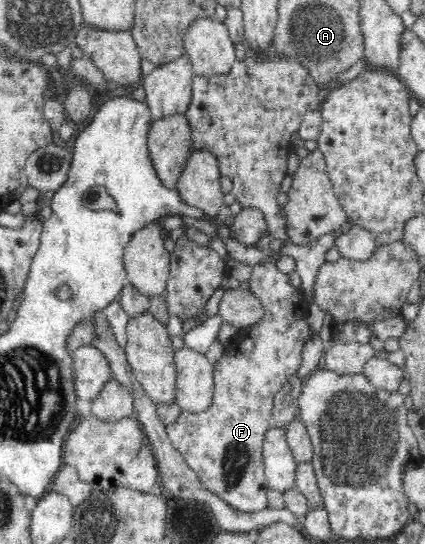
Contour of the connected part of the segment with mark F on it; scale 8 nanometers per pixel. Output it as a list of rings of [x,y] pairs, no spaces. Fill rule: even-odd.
[[[267,257],[264,261],[260,261],[254,267],[252,267],[252,274],[250,274],[250,280],[248,280],[248,288],[249,291],[258,298],[260,304],[264,307],[265,314],[262,318],[259,318],[259,321],[256,321],[253,325],[250,325],[246,330],[240,328],[236,333],[235,339],[231,344],[234,344],[234,348],[236,348],[236,356],[226,356],[226,360],[224,360],[224,356],[213,365],[213,393],[211,405],[208,406],[207,409],[203,411],[198,411],[195,413],[194,411],[186,411],[182,410],[180,414],[178,414],[178,418],[172,422],[172,424],[168,424],[165,426],[166,432],[172,441],[172,444],[180,451],[182,457],[186,461],[186,464],[189,466],[189,469],[192,471],[195,480],[200,480],[200,484],[204,486],[204,488],[210,490],[210,492],[214,492],[220,500],[224,503],[228,504],[232,509],[238,510],[240,512],[259,512],[264,508],[268,507],[267,500],[267,479],[265,478],[265,473],[263,471],[263,458],[261,455],[262,443],[264,440],[264,434],[268,430],[268,427],[272,424],[271,414],[273,409],[273,398],[275,394],[278,392],[278,389],[282,386],[282,383],[285,381],[285,378],[290,373],[296,373],[302,364],[302,348],[307,339],[311,339],[314,335],[312,330],[309,329],[308,324],[308,304],[306,300],[303,298],[301,291],[295,289],[290,284],[289,276],[283,274],[283,272],[279,271],[276,265],[278,259],[273,257]]]

